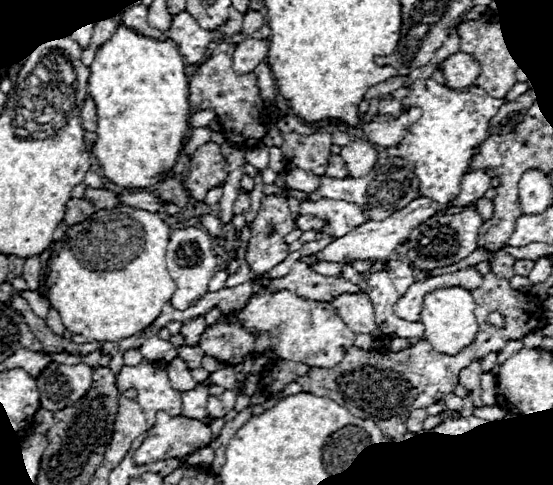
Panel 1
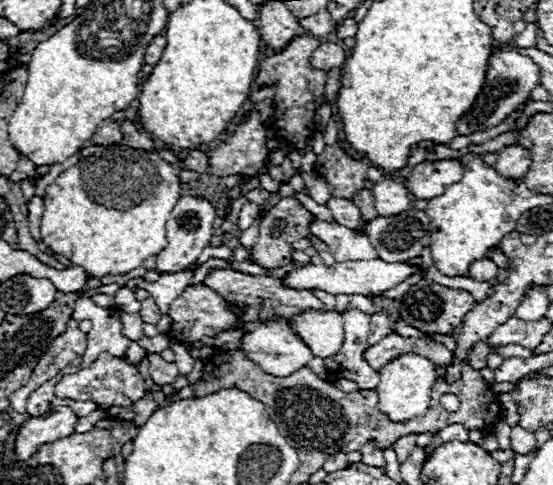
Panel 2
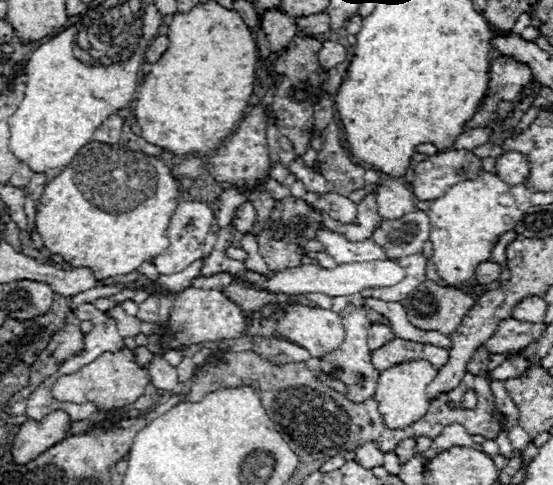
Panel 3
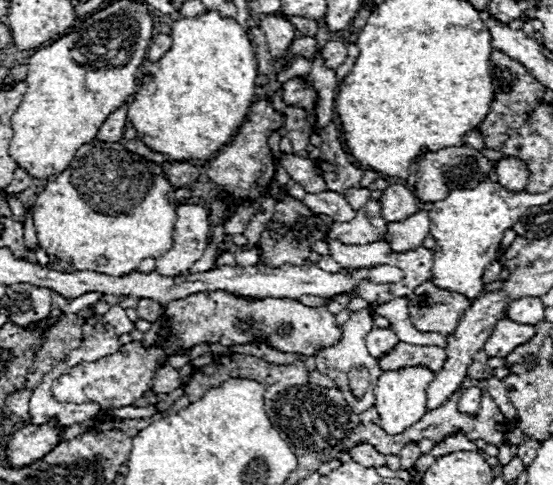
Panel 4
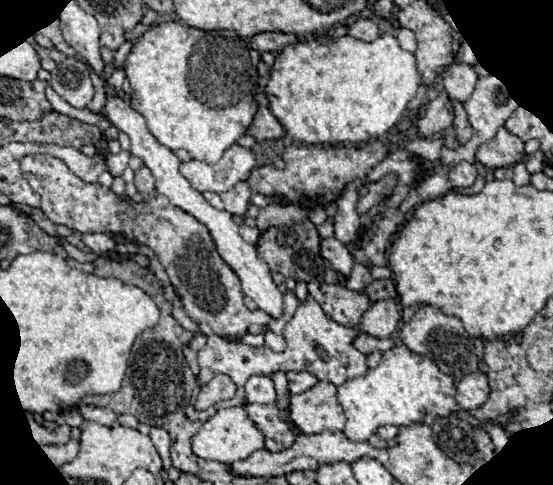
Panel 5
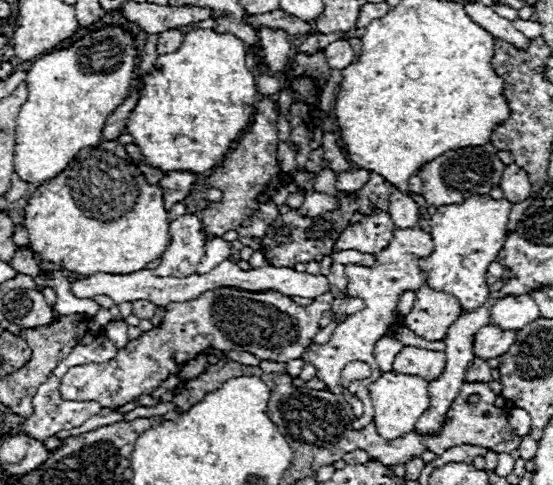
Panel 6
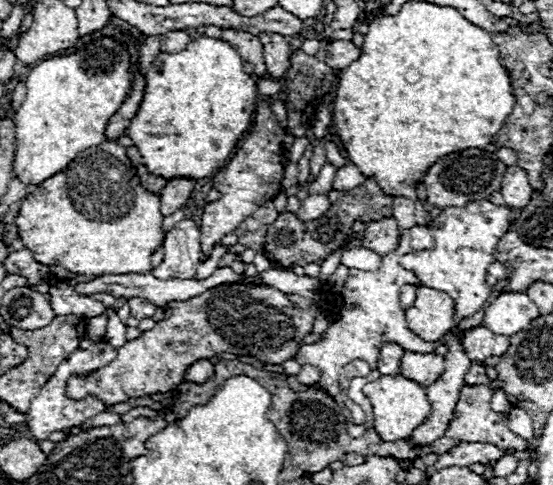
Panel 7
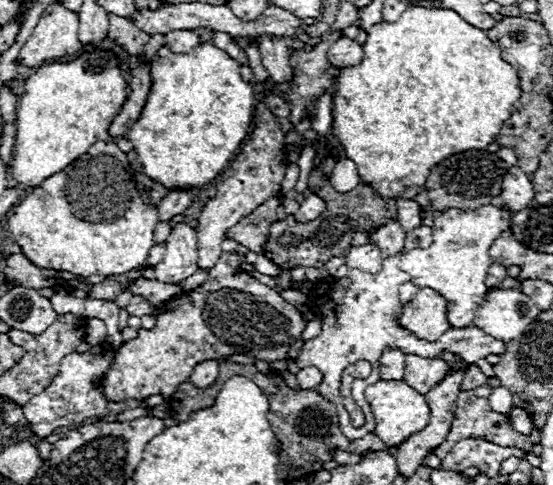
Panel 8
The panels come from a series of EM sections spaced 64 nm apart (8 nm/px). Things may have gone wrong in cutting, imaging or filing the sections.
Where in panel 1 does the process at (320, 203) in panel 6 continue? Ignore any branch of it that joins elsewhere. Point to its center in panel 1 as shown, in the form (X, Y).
(387, 190)

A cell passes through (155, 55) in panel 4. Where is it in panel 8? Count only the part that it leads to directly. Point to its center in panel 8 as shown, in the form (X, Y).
(181, 41)

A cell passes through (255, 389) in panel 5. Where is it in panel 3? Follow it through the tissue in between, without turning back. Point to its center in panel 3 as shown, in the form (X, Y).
(381, 334)

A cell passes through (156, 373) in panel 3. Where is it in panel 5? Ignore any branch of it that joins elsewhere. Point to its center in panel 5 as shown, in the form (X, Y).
(97, 244)

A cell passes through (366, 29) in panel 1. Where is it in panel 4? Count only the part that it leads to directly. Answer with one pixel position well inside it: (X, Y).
(424, 78)

